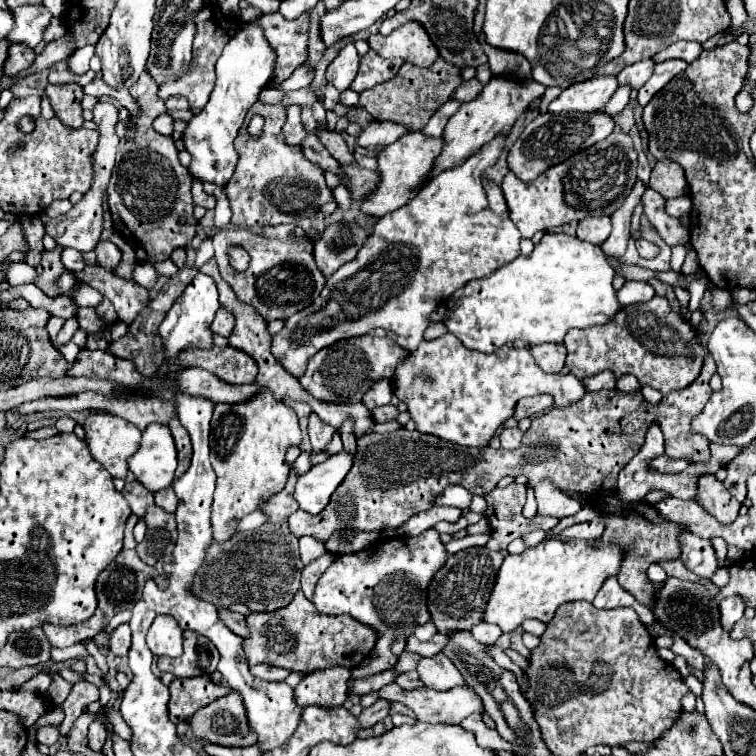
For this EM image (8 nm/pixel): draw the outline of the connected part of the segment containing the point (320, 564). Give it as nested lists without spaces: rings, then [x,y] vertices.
[[[328,552],[318,556],[316,560],[312,560],[310,564],[304,566],[302,570],[302,592],[306,594],[308,600],[312,600],[312,594],[314,594],[314,584],[318,582],[318,578],[324,574],[324,570],[334,562],[336,558],[330,556]]]

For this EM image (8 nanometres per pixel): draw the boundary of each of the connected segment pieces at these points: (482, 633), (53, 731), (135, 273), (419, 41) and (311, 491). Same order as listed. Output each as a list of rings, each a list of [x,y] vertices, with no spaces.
[[[481,622],[471,629],[474,639],[484,645],[494,644],[502,635],[500,628],[494,624]]]
[[[44,726],[36,732],[36,742],[44,746],[52,746],[58,740],[58,728],[56,726]]]
[[[136,262],[134,264],[134,270],[132,270],[132,280],[138,284],[138,286],[150,286],[150,282],[148,282],[148,274],[156,274],[154,272],[154,268],[152,268],[152,264],[148,264],[148,262]]]
[[[406,22],[390,36],[372,34],[368,44],[382,58],[402,58],[404,62],[428,68],[438,58],[438,50],[418,22]]]
[[[338,452],[330,456],[326,462],[314,464],[306,474],[302,474],[296,482],[294,500],[298,502],[300,510],[318,514],[330,502],[332,492],[340,486],[344,476],[350,472],[354,460],[354,452]]]

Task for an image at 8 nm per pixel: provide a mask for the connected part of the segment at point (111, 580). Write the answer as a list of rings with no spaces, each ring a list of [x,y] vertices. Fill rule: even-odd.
[[[122,550],[122,552],[118,554],[118,558],[98,576],[98,582],[96,582],[98,608],[96,608],[96,612],[94,612],[92,618],[84,620],[84,622],[78,624],[78,626],[70,626],[70,628],[54,628],[52,624],[44,624],[44,626],[42,626],[42,630],[44,630],[44,634],[46,634],[48,642],[50,642],[50,646],[52,646],[52,648],[66,648],[66,646],[72,646],[72,644],[76,644],[76,642],[84,642],[86,638],[94,638],[94,636],[112,620],[112,616],[114,616],[118,610],[130,610],[130,608],[136,604],[136,600],[142,596],[144,582],[146,582],[148,578],[152,578],[152,572],[154,572],[154,568],[146,566],[146,564],[138,558],[136,550]]]

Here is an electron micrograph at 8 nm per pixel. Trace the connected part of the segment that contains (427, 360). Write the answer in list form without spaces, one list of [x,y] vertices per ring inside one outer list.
[[[444,334],[430,342],[422,342],[414,352],[410,352],[408,358],[396,366],[396,372],[392,376],[392,390],[400,402],[406,402],[410,418],[416,422],[418,432],[438,436],[452,444],[474,446],[474,448],[488,446],[494,432],[514,414],[516,402],[524,396],[550,394],[556,406],[570,406],[586,394],[586,388],[574,374],[542,372],[542,368],[538,368],[528,348],[502,346],[492,354],[482,354],[462,348],[462,344],[458,344],[458,338],[450,334]]]

